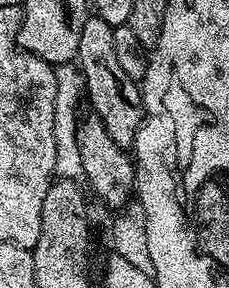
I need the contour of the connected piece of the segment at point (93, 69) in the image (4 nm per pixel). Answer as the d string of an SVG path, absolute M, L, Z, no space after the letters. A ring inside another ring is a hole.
M91 16L83 24L83 32L79 36L79 48L75 59L76 65L79 67L83 79L83 90L87 95L87 102L91 107L92 113L99 116L99 120L103 120L103 128L107 128L107 132L111 135L111 140L115 140L115 144L119 144L119 148L132 151L135 144L135 136L139 132L139 128L145 119L145 105L141 99L141 87L138 82L131 80L131 76L127 76L127 72L123 72L123 67L119 65L119 60L115 57L115 36L113 35L113 26L107 24L107 20Z

